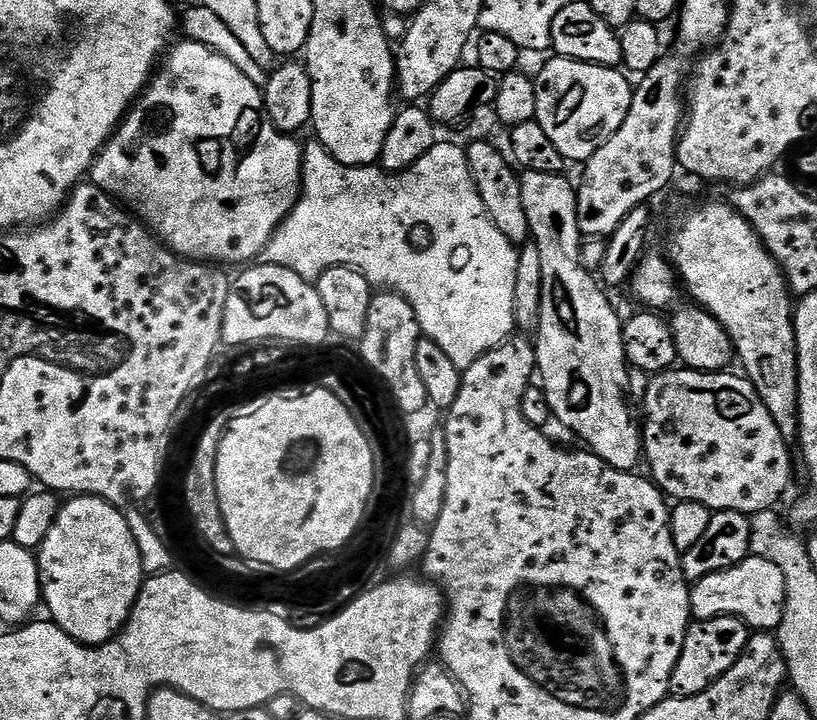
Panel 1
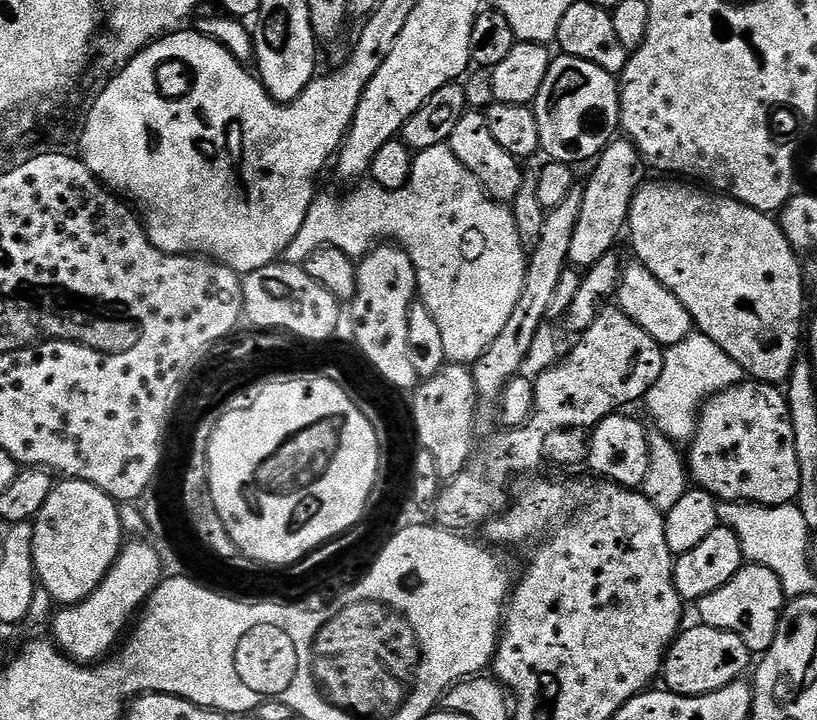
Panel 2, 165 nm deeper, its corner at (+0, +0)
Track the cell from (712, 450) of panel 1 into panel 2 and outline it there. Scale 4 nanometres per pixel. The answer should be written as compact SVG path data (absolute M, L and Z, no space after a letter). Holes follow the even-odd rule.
M741 382L712 397L701 411L696 433L687 448L686 463L691 483L715 496L717 501L764 504L773 508L793 503L800 492L798 454L794 450L794 426L790 422L788 397L775 384Z

